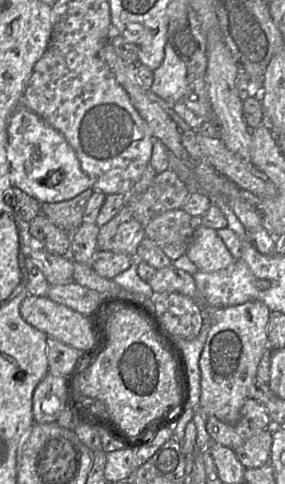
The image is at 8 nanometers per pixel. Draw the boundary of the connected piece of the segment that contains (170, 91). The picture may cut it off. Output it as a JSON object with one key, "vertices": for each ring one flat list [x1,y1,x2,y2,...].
{"vertices":[[166,44,163,62,153,74,150,90,163,100,179,103,186,90,187,66,170,44]]}

